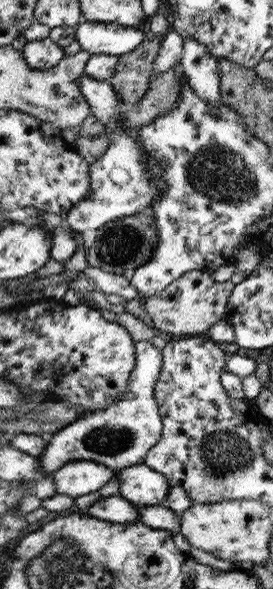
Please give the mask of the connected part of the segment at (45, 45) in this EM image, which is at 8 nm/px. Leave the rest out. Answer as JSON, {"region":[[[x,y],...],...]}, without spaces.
{"region":[[[49,37],[39,41],[25,42],[20,50],[25,64],[35,70],[47,70],[55,66],[63,57],[61,46],[57,46]]]}

